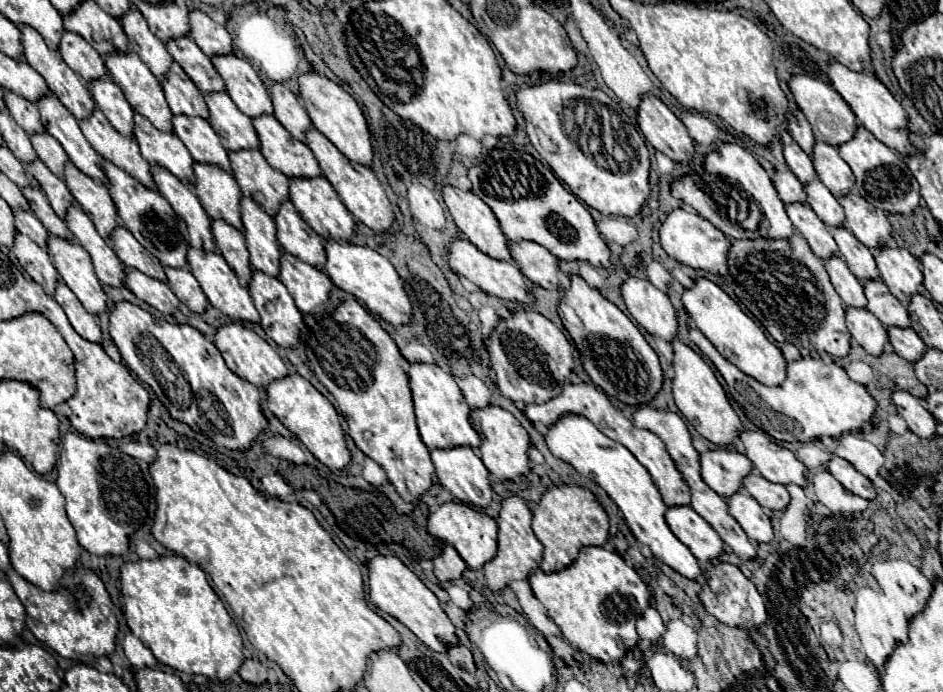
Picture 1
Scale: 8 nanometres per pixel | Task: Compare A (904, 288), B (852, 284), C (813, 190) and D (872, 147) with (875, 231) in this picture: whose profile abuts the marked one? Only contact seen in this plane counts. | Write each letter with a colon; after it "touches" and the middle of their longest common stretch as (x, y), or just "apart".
A: touches (880, 244)
B: apart
C: touches (842, 209)
D: touches (869, 202)

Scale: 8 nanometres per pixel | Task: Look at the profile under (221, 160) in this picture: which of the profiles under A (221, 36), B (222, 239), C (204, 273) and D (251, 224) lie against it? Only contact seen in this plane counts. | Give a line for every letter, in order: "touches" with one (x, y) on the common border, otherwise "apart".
A: apart
B: apart
C: apart
D: apart

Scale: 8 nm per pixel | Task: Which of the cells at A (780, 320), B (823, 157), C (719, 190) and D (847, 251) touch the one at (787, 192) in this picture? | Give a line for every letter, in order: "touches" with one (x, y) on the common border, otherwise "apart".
A: apart
B: apart
C: touches (776, 190)
D: apart

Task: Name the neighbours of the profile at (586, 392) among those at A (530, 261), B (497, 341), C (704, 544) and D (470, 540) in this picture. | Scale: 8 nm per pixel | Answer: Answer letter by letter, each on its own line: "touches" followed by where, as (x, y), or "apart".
A: apart
B: touches (546, 399)
C: touches (678, 505)
D: apart

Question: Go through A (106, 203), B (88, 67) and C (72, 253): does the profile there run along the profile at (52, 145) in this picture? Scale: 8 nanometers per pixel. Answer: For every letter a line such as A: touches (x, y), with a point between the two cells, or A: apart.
A: touches (63, 169)
B: apart
C: apart

